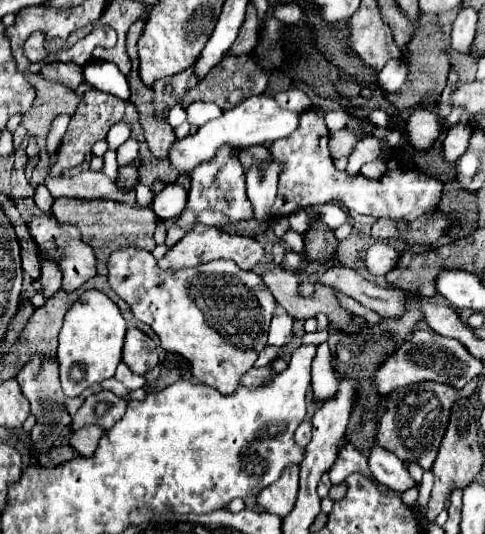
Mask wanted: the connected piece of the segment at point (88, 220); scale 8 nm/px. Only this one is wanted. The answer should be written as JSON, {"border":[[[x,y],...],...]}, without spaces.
{"border":[[[59,197],[53,203],[51,213],[65,223],[77,225],[81,229],[83,239],[93,247],[95,257],[97,257],[97,275],[85,285],[87,289],[97,289],[101,293],[105,293],[109,299],[113,299],[113,303],[125,313],[131,311],[129,305],[119,299],[115,295],[115,291],[109,287],[107,283],[107,259],[113,251],[117,249],[125,249],[125,247],[141,247],[141,249],[155,249],[155,241],[153,241],[153,233],[157,227],[157,217],[151,209],[139,209],[139,207],[129,207],[125,203],[119,201],[111,201],[111,199],[81,199],[81,197]]]}

